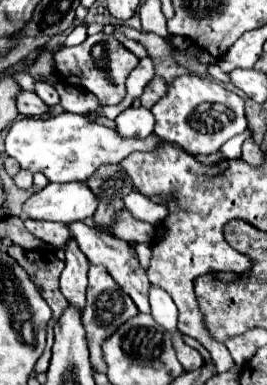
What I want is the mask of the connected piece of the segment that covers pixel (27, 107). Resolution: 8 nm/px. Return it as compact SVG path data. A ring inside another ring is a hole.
M20 90L20 94L16 96L16 104L18 112L24 116L42 116L44 112L48 112L48 106L34 92Z

